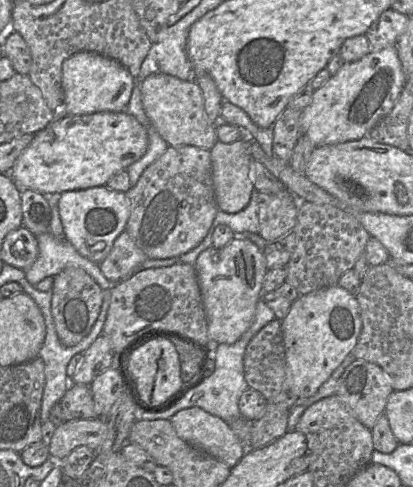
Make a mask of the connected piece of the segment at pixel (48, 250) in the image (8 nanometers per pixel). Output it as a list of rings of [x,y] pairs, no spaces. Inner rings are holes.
[[[51,233],[36,236],[38,255],[34,263],[24,269],[25,279],[40,292],[52,289],[53,277],[68,267],[79,267],[87,272],[105,290],[111,288],[100,266],[83,257],[64,237],[56,238]]]

